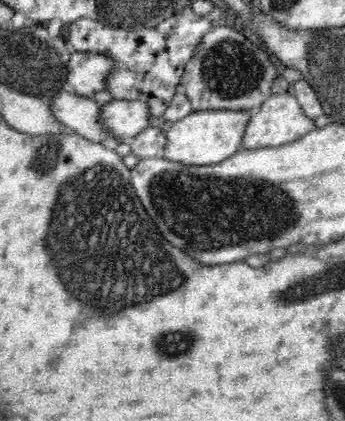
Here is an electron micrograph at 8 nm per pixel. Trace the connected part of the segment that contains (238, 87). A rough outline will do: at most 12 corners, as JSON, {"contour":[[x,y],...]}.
{"contour":[[217,26],[181,80],[192,110],[255,111],[280,76]]}

